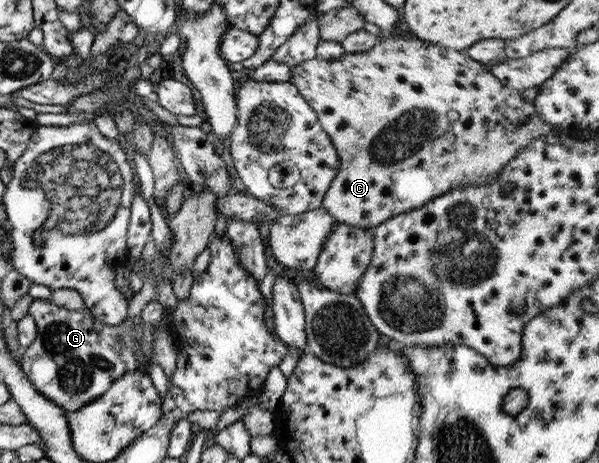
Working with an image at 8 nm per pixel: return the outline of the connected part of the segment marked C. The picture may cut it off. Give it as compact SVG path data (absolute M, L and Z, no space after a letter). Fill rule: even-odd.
M380 32L376 37L376 43L364 52L344 53L343 56L332 60L324 60L314 56L300 64L295 64L290 69L290 76L287 81L296 86L297 94L302 96L308 106L315 112L320 127L328 135L330 143L332 143L332 147L334 147L338 155L339 167L336 176L332 178L328 190L324 192L320 207L338 223L354 226L354 228L371 230L378 224L382 224L384 220L392 218L392 216L416 210L416 208L428 204L430 199L442 196L442 194L446 194L446 192L450 192L454 188L460 188L460 186L466 186L466 188L468 186L490 186L498 178L504 164L508 164L532 140L556 134L558 130L562 129L557 125L546 123L544 119L540 119L538 111L534 109L533 102L525 100L521 96L521 92L517 92L516 89L512 89L508 85L504 85L502 81L498 81L490 73L490 70L484 69L482 64L472 60L466 52L441 47L417 39L410 34L403 37L403 34L389 35ZM400 170L404 170L404 182L392 182L392 174L400 172Z

